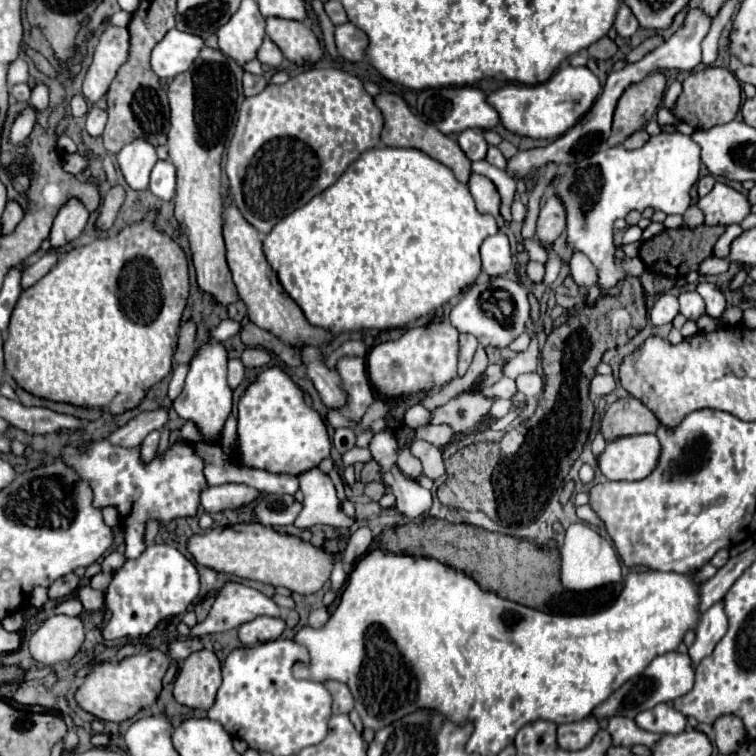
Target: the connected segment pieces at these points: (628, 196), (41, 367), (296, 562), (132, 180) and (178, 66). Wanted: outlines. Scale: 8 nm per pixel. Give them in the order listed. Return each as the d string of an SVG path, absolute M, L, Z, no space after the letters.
M662 131L660 135L650 137L640 149L628 151L622 145L600 149L592 157L570 165L564 175L554 181L556 195L566 207L568 243L598 267L600 289L614 287L626 275L640 277L646 269L644 263L640 263L640 257L626 261L614 257L614 221L628 215L632 209L644 211L646 207L654 207L667 215L684 215L690 207L690 189L698 181L698 171L700 147L688 135Z
M146 217L134 225L124 227L116 237L108 239L94 239L88 245L76 247L68 251L38 283L32 287L24 289L20 293L20 299L12 311L10 317L10 327L4 341L4 359L6 371L14 377L14 381L28 393L50 399L50 401L62 401L62 403L72 403L80 407L98 407L104 409L108 407L112 415L120 415L126 409L134 409L146 395L146 391L160 383L170 371L172 371L172 355L174 355L174 345L176 345L176 335L178 335L178 325L182 319L182 311L186 307L190 291L188 259L182 251L182 247L168 237L166 233L160 233L154 229L154 219Z
M238 523L230 527L214 527L206 533L196 533L186 543L188 553L200 567L208 567L218 573L236 575L240 579L252 579L274 587L286 587L290 591L310 595L316 593L332 571L332 557L314 545L300 541L292 535L278 533L260 523Z
M134 139L132 143L124 145L118 151L120 171L122 171L124 179L128 181L128 185L136 191L148 189L150 171L156 161L158 161L156 149L146 139Z
M170 29L164 39L152 49L152 71L158 77L176 77L178 73L188 71L202 47L204 41L198 35Z

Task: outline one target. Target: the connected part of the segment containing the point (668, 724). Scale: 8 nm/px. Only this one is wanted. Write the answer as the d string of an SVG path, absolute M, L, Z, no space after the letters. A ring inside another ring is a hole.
M660 703L648 711L642 711L640 715L636 715L634 721L638 721L640 729L660 733L660 735L682 733L686 729L686 717L666 703Z

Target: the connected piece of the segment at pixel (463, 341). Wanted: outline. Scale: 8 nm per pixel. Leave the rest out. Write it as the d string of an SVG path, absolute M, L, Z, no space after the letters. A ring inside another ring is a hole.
M460 333L460 369L458 369L458 375L462 377L474 357L474 351L478 347L478 341L474 335L470 333Z

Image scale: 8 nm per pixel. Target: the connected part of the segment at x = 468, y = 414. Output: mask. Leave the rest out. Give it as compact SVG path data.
M476 391L460 393L450 399L442 409L434 411L432 423L448 423L456 433L472 433L482 421L488 419L488 409L492 399L478 395Z

